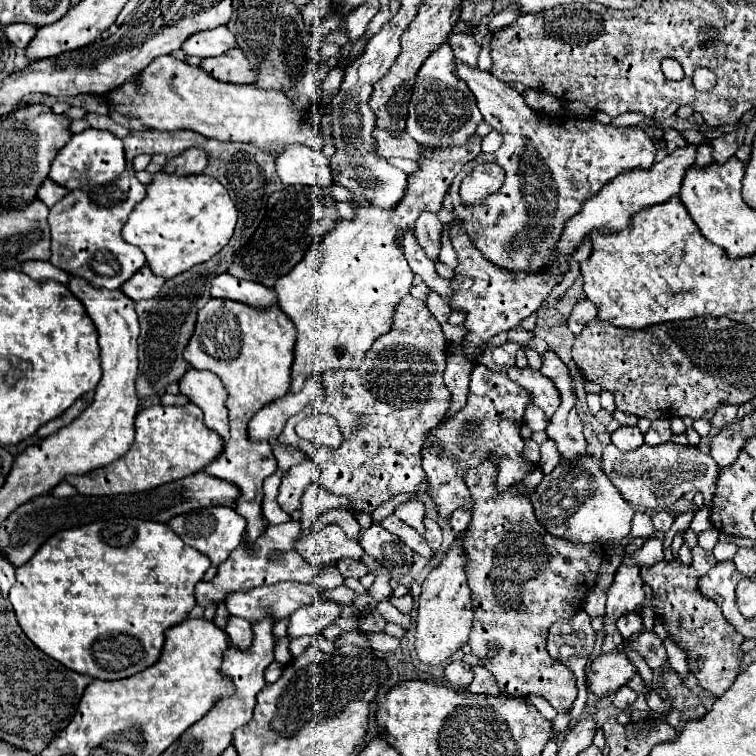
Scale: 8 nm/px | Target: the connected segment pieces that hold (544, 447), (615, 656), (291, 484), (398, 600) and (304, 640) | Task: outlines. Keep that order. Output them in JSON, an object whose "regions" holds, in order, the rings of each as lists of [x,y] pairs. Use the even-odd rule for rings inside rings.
{"regions":[[[[546,440],[541,444],[538,467],[542,469],[544,475],[551,473],[551,471],[559,465],[561,459],[562,457],[553,440]]],[[[613,649],[611,653],[601,653],[591,663],[591,675],[587,675],[587,683],[597,697],[605,697],[609,693],[615,693],[635,675],[637,667],[631,663],[625,651]]],[[[307,459],[305,463],[301,463],[297,467],[291,467],[287,471],[287,475],[281,479],[281,487],[279,487],[279,495],[277,495],[281,509],[287,513],[301,509],[303,489],[309,483],[313,483],[315,479],[317,479],[317,465],[311,459]]],[[[407,593],[403,597],[389,597],[389,601],[401,611],[401,613],[411,613],[413,609],[413,597]]],[[[308,635],[292,639],[289,645],[292,657],[296,658],[301,655],[305,651],[305,649],[312,644],[315,639],[315,637]]]]}

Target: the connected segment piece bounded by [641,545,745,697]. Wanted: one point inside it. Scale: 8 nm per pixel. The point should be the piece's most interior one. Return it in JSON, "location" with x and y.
{"location":[713,647]}

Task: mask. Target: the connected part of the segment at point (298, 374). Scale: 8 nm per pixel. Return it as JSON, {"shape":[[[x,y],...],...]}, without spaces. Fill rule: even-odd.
{"shape":[[[473,135],[465,147],[453,147],[445,151],[429,151],[425,149],[425,161],[417,173],[409,175],[409,191],[405,199],[395,207],[395,211],[387,213],[377,207],[357,207],[353,219],[343,219],[333,227],[329,237],[325,237],[317,247],[313,247],[305,259],[289,271],[289,275],[277,279],[275,293],[277,303],[297,327],[297,341],[295,341],[295,357],[291,365],[291,387],[289,391],[299,391],[305,381],[315,373],[325,373],[329,369],[357,369],[365,353],[371,349],[373,341],[391,329],[391,317],[395,305],[401,301],[403,295],[409,293],[413,283],[413,271],[407,265],[407,259],[397,243],[397,233],[403,229],[413,229],[419,211],[439,211],[443,197],[453,181],[453,177],[461,171],[461,167],[473,157],[481,153],[481,137]]]}

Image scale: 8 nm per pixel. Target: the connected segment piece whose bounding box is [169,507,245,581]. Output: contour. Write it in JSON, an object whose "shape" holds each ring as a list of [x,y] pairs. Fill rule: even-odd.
{"shape":[[[207,507],[207,509],[197,509],[185,515],[177,515],[169,521],[169,527],[191,547],[195,547],[197,551],[201,551],[209,561],[211,567],[207,569],[203,581],[209,581],[217,575],[219,565],[229,557],[229,553],[243,541],[243,533],[245,533],[245,519],[241,519],[241,515],[237,515],[235,509],[231,507]]]}

